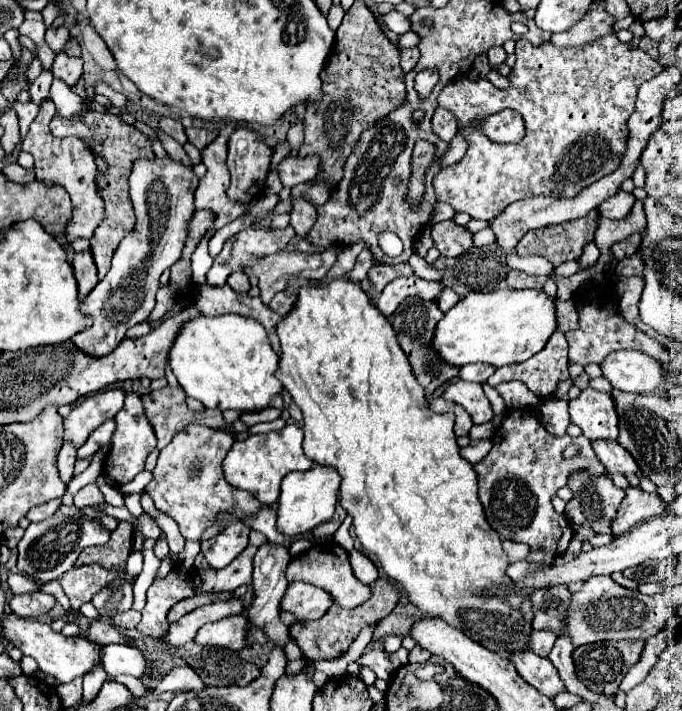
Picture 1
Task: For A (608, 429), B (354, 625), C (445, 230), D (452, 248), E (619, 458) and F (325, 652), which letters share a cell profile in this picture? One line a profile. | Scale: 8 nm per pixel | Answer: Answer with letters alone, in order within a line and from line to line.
A
B F
C D
E

